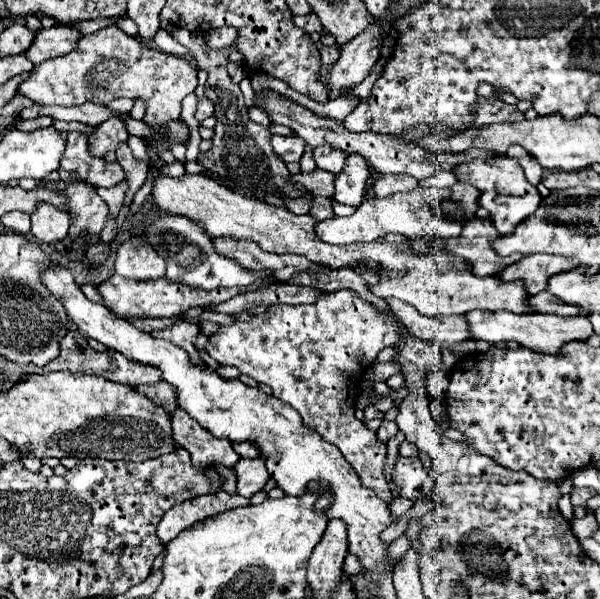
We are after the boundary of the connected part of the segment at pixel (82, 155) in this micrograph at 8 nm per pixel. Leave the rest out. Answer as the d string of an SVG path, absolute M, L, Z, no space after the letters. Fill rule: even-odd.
M70 132L66 138L66 150L60 166L68 172L76 172L84 182L92 186L116 186L126 174L118 162L104 162L96 158L90 148L86 134Z

